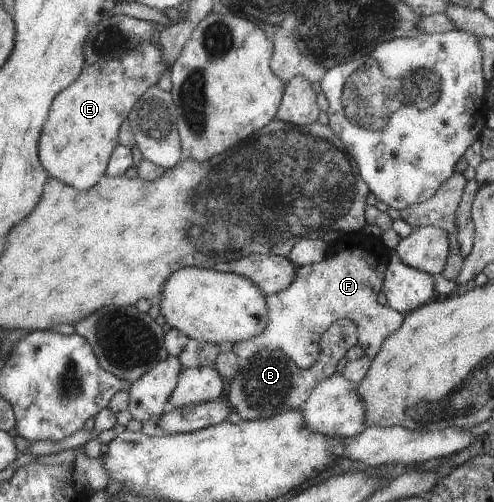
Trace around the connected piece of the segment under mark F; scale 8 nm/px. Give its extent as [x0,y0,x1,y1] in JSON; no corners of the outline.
[232,236,405,369]

